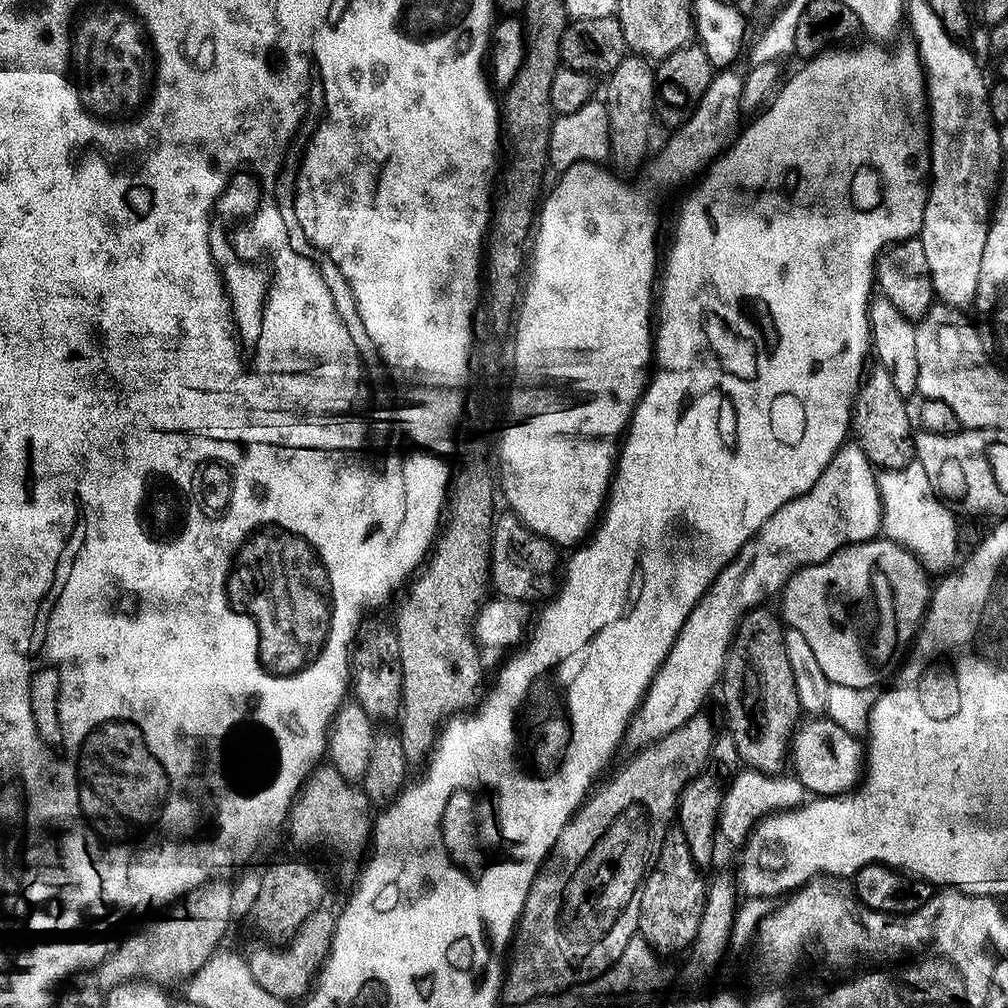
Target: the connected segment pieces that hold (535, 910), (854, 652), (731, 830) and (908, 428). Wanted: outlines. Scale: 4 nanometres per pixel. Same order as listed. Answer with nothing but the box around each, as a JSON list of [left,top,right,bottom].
[[502,714,714,1005],[782,538,930,690],[715,768,806,848],[850,367,914,469]]

